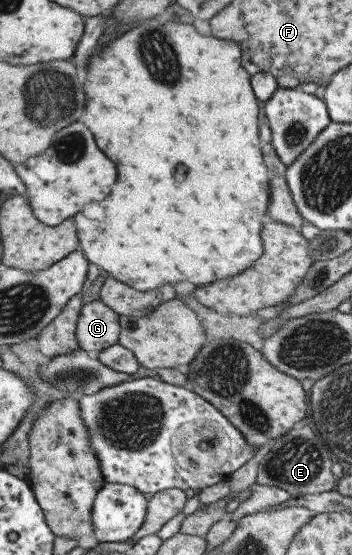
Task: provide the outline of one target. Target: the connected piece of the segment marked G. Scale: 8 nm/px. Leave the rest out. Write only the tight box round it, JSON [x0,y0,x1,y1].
[75,300,119,355]

